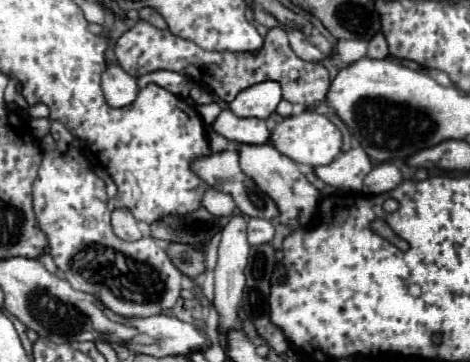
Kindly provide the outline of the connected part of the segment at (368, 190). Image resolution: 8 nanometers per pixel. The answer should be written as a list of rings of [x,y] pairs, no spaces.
[[[379,163],[371,169],[371,173],[363,181],[365,195],[381,195],[389,189],[395,189],[403,181],[401,171],[393,163]]]

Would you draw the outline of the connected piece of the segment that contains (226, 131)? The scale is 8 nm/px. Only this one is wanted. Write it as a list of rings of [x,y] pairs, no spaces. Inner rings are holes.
[[[223,109],[211,127],[215,133],[223,135],[231,143],[259,145],[259,143],[267,143],[269,139],[269,127],[265,121],[235,117],[229,109]]]

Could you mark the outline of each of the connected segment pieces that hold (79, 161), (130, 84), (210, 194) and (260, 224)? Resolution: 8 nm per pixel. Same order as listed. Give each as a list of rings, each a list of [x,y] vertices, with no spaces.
[[[59,121],[51,123],[51,135],[57,147],[43,153],[41,169],[33,185],[33,207],[41,231],[47,235],[49,255],[53,257],[57,269],[63,271],[65,279],[73,285],[73,289],[95,295],[105,307],[125,319],[151,317],[159,315],[165,309],[171,309],[179,299],[181,271],[171,263],[165,245],[151,237],[143,237],[131,243],[121,241],[111,229],[111,211],[107,209],[105,183],[91,171],[87,159],[75,149],[73,135]]]
[[[109,65],[101,77],[101,89],[111,107],[127,107],[137,97],[137,81],[119,65]]]
[[[207,189],[203,199],[201,199],[201,205],[211,213],[211,215],[217,215],[217,217],[229,217],[231,213],[235,213],[235,203],[229,195],[225,193],[219,193],[219,191],[213,191],[213,189]]]
[[[257,217],[249,219],[247,237],[249,237],[249,245],[251,247],[259,247],[259,245],[265,245],[265,243],[271,243],[273,235],[275,235],[275,227],[273,227],[271,221],[257,219]]]

